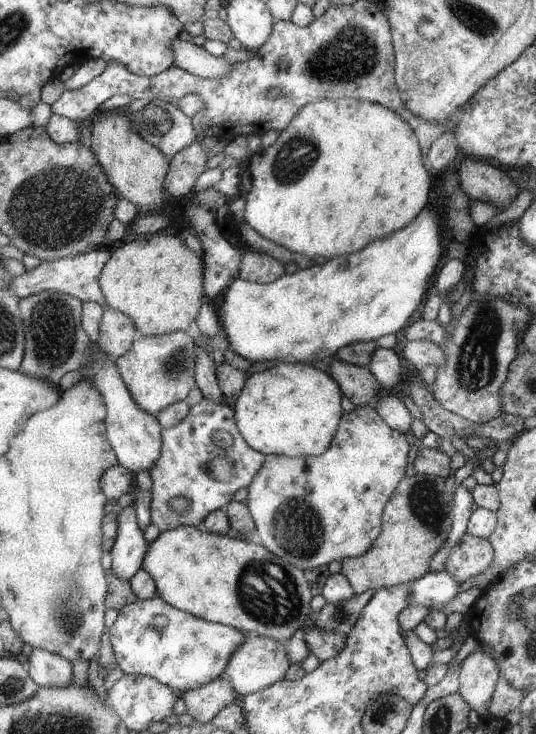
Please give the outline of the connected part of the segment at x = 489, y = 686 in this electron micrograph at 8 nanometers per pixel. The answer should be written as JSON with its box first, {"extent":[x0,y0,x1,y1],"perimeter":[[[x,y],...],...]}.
{"extent":[457,650,499,712],"perimeter":[[[475,650],[473,654],[465,656],[459,668],[459,680],[457,680],[457,694],[461,694],[463,702],[475,712],[489,706],[493,688],[497,684],[499,668],[497,662],[483,654],[481,650]]]}

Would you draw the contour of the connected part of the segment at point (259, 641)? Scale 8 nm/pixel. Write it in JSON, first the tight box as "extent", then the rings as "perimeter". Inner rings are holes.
{"extent":[221,634,309,698],"perimeter":[[[247,634],[247,642],[243,642],[239,650],[235,650],[235,656],[223,670],[221,678],[231,682],[239,698],[245,698],[277,682],[283,682],[287,678],[287,670],[291,670],[291,666],[295,664],[301,664],[307,658],[307,654],[309,654],[309,648],[301,640],[301,636],[291,636],[291,642],[283,646],[283,642],[275,642],[275,638],[261,638],[259,634]]]}

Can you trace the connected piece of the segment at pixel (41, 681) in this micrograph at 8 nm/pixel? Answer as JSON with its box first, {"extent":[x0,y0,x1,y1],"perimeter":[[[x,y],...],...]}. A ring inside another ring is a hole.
{"extent":[23,648,71,688],"perimeter":[[[33,648],[23,664],[29,676],[39,684],[39,688],[57,688],[71,682],[71,662],[49,650]]]}

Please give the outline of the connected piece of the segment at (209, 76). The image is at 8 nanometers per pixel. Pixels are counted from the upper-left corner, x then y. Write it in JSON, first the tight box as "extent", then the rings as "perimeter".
{"extent":[173,38,233,80],"perimeter":[[[179,38],[173,40],[173,58],[175,68],[181,68],[205,80],[219,80],[233,68],[233,64],[229,64],[225,56],[213,56],[205,52],[199,42],[189,44]]]}

